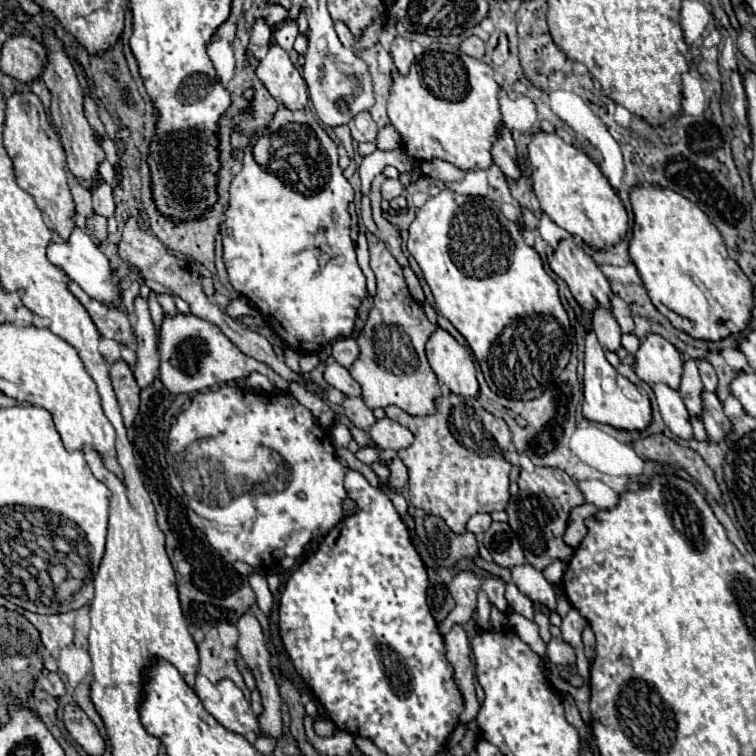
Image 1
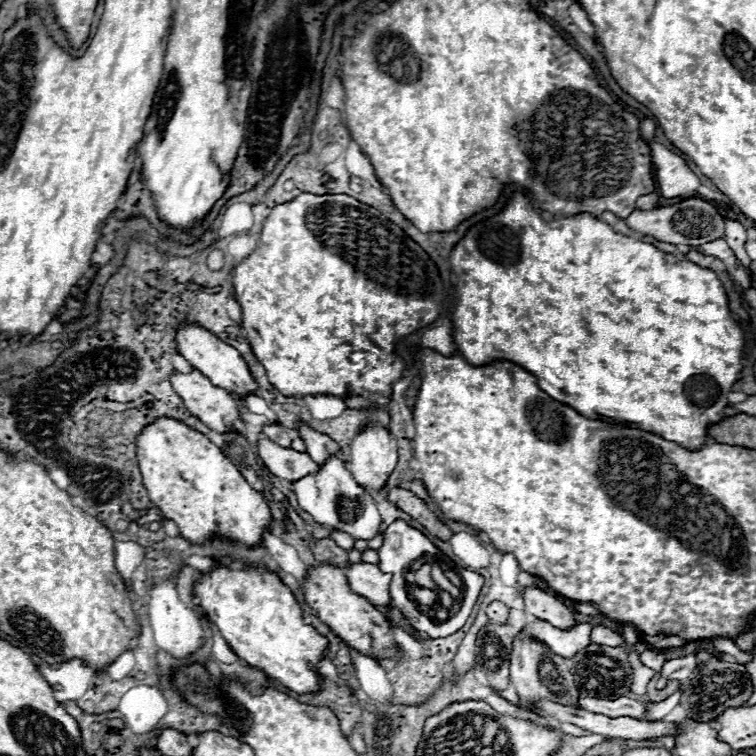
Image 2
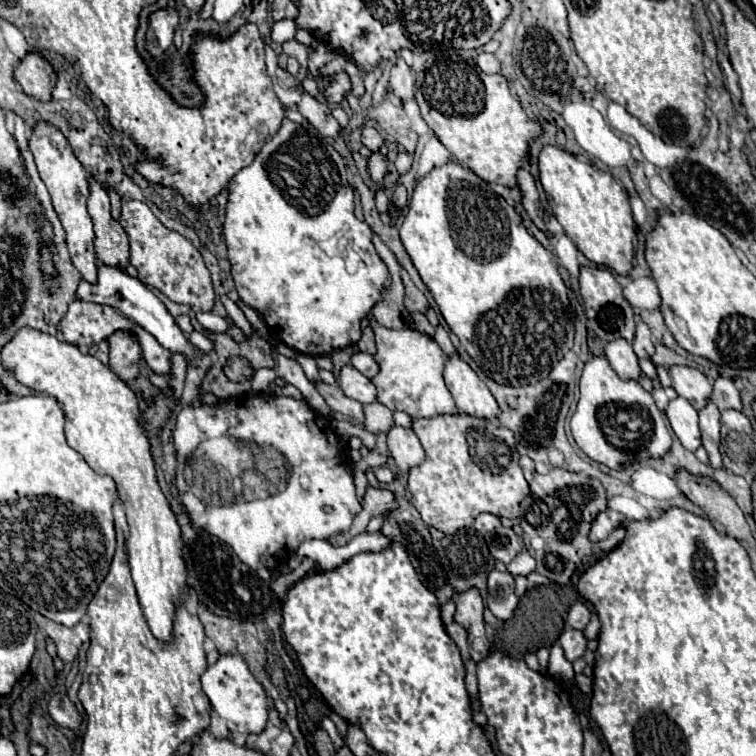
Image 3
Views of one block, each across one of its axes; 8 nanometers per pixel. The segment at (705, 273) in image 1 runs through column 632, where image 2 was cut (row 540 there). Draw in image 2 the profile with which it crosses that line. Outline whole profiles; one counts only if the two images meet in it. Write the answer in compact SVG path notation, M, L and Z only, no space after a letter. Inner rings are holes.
M156 420L138 436L138 464L152 504L164 518L174 520L192 544L222 536L228 542L254 548L262 542L264 530L270 528L272 512L264 496L244 480L220 448L178 420Z

